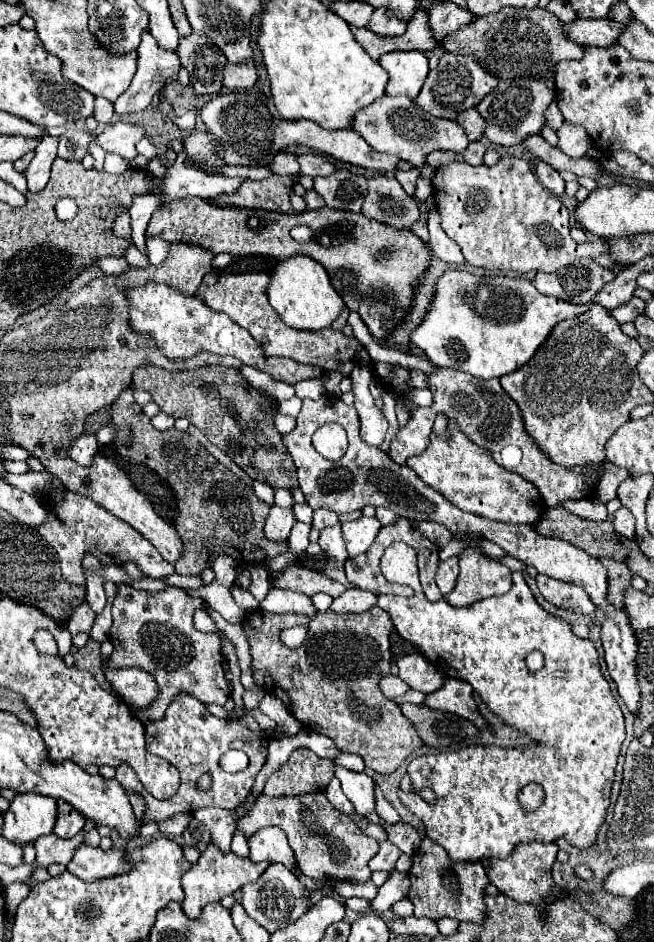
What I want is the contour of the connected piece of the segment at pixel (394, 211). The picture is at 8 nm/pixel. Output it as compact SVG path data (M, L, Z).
M387 176L369 178L369 192L361 212L371 220L395 226L399 230L411 230L421 218L419 204L405 194L395 178Z

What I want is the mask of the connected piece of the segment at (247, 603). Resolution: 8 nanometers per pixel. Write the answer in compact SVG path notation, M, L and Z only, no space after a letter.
M233 590L233 598L237 602L239 608L247 610L247 608L257 608L257 600L247 592L247 590Z

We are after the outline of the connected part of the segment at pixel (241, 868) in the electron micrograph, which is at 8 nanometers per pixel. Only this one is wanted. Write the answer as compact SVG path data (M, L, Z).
M213 842L207 844L205 852L201 854L201 858L183 876L183 886L185 886L185 904L183 904L183 910L187 912L189 918L197 918L205 904L219 902L223 896L237 892L241 886L245 886L249 882L257 882L257 878L265 872L267 866L269 866L267 862L259 862L257 864L251 858L241 858L241 856L237 856L233 852L225 854Z

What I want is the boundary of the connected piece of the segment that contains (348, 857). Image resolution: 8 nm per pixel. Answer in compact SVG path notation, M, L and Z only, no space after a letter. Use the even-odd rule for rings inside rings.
M323 792L277 796L277 798L261 794L253 804L253 808L249 810L249 814L243 820L239 820L237 828L243 830L245 836L251 836L255 830L267 826L279 826L281 830L285 830L289 846L295 852L297 864L307 876L317 880L325 878L343 878L357 882L369 880L371 870L367 868L367 862L379 852L379 844L373 838L365 836L351 818L333 808Z

